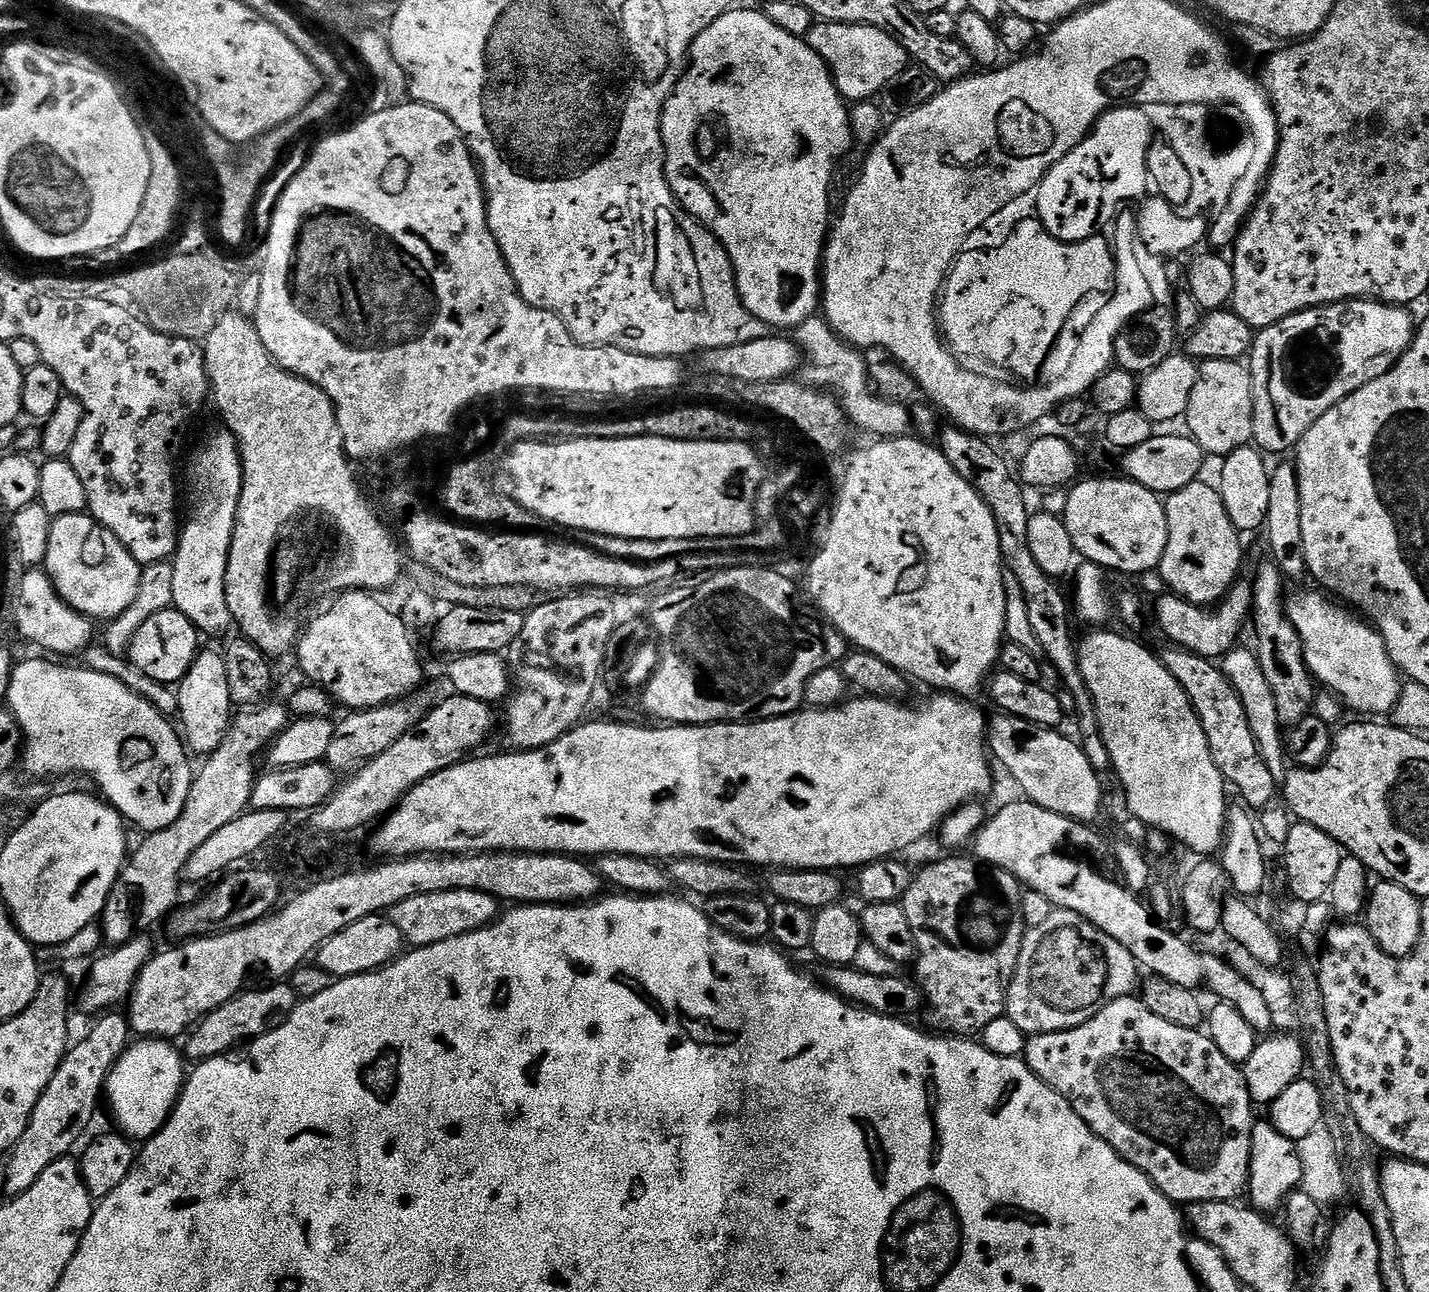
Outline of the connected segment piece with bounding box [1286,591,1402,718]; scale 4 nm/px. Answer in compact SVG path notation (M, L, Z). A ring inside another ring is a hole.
M1304 592L1293 600L1291 597L1286 604L1290 622L1300 635L1304 661L1313 681L1339 696L1347 711L1349 708L1352 712L1361 712L1364 718L1387 717L1400 697L1402 673L1390 658L1384 640L1371 623L1316 592Z

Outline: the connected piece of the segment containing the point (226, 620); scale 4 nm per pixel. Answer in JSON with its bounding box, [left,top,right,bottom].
[169,431,243,636]

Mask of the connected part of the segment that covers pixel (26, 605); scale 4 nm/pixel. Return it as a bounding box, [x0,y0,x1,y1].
[12,570,93,658]

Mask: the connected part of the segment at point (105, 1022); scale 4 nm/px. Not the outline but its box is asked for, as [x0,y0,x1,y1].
[4,1010,130,1197]

